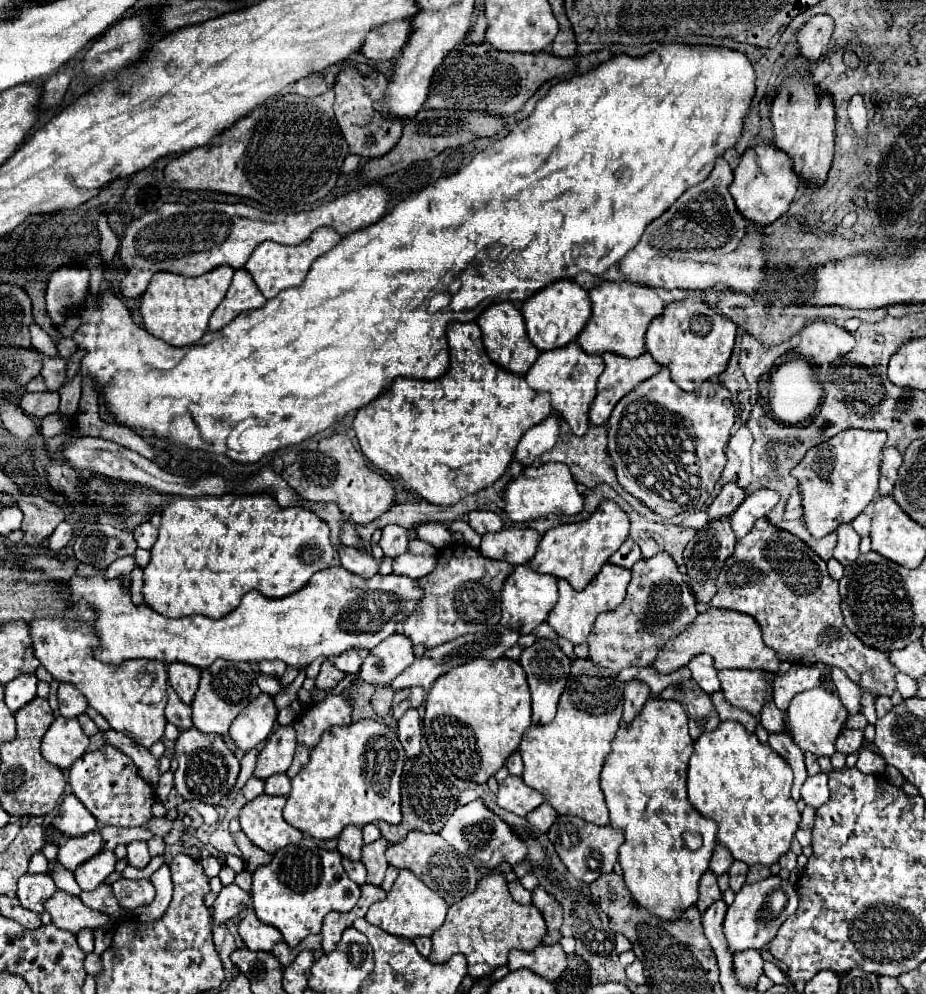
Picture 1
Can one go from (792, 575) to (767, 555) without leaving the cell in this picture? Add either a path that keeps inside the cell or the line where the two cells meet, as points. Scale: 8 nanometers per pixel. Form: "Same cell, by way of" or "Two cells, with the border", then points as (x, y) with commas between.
Same cell, by way of (779, 567)

